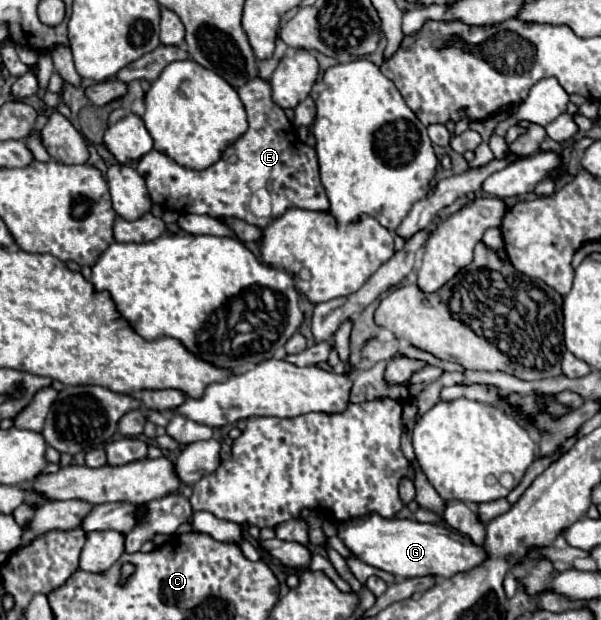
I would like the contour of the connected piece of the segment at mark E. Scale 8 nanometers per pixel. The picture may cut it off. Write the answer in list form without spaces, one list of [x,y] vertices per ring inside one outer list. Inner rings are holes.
[[[255,78],[237,88],[237,92],[247,110],[249,130],[223,152],[219,162],[205,170],[189,170],[157,150],[151,150],[139,160],[137,172],[145,178],[151,200],[161,208],[179,214],[239,218],[261,228],[283,216],[289,208],[327,212],[329,198],[319,178],[317,154],[311,146],[297,138],[297,132],[287,120],[283,108],[271,100],[271,86],[261,78]],[[229,156],[237,156],[237,162],[229,162]],[[257,188],[267,188],[269,192]]]

